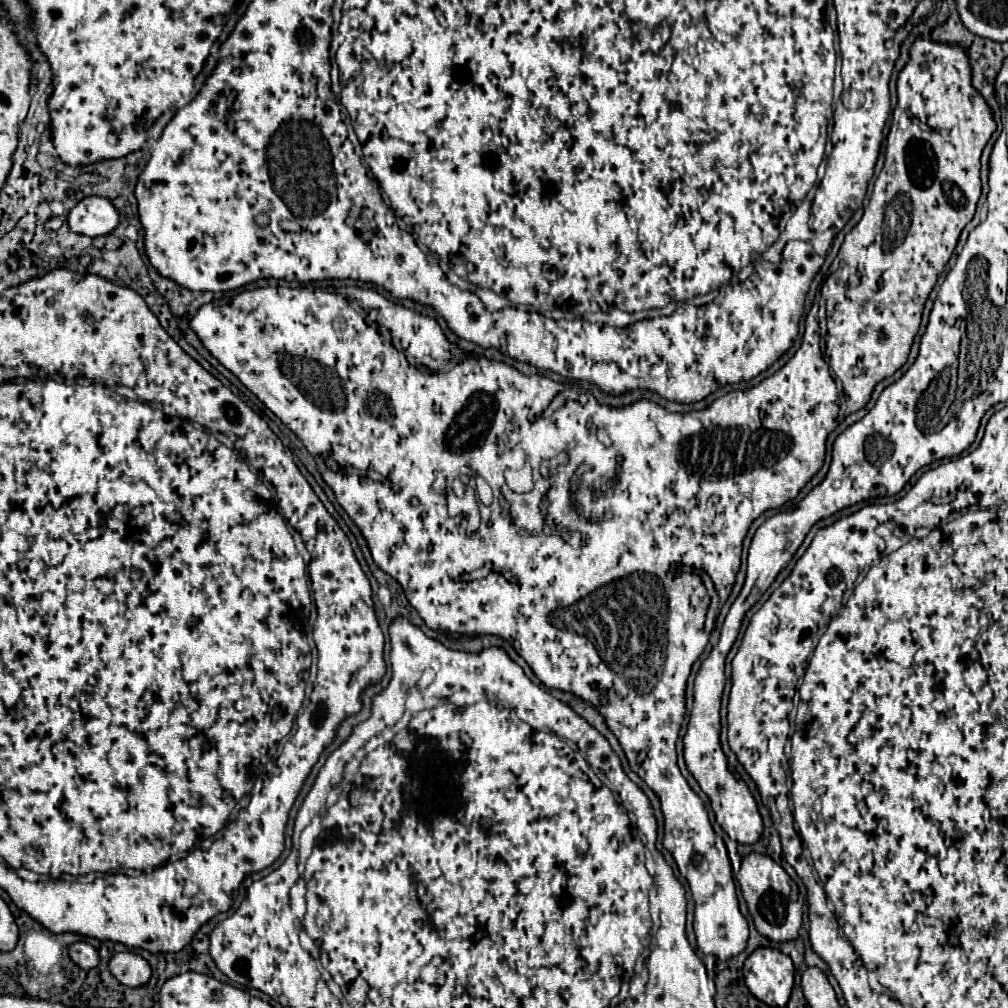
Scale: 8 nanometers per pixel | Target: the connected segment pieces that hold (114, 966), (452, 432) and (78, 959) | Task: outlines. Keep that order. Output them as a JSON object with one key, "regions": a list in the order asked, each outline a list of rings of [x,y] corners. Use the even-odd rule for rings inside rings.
{"regions":[[[[133,952],[115,954],[109,960],[109,970],[111,970],[111,974],[123,986],[129,986],[129,988],[143,986],[151,978],[151,966],[149,966],[149,962],[143,956],[133,954]]],[[[265,286],[265,288],[257,288],[257,290],[247,290],[247,292],[241,292],[241,294],[239,294],[239,296],[235,296],[235,298],[231,298],[231,300],[229,300],[229,302],[227,302],[227,304],[219,304],[219,306],[217,306],[217,302],[209,302],[209,304],[205,304],[205,306],[203,306],[203,308],[199,308],[199,312],[197,312],[197,314],[195,314],[195,318],[193,318],[193,320],[191,320],[191,328],[193,328],[193,332],[195,332],[195,334],[197,334],[197,336],[199,336],[199,340],[201,340],[201,342],[203,342],[203,346],[205,346],[205,348],[207,348],[207,350],[209,350],[209,352],[211,352],[211,354],[213,354],[213,356],[215,356],[215,358],[217,358],[217,360],[219,360],[219,362],[221,362],[221,364],[223,364],[223,366],[225,366],[225,368],[227,368],[227,370],[229,370],[229,372],[231,372],[231,374],[235,374],[235,376],[237,376],[237,378],[239,378],[239,380],[241,380],[241,382],[243,382],[243,384],[245,384],[245,386],[247,386],[247,388],[249,388],[249,390],[251,390],[251,392],[253,392],[253,394],[255,394],[255,396],[257,396],[257,398],[259,398],[259,400],[261,400],[261,402],[263,402],[263,404],[265,404],[265,406],[267,406],[267,408],[269,408],[269,410],[271,410],[271,412],[273,412],[273,414],[275,414],[275,416],[277,416],[277,418],[281,418],[281,420],[283,420],[283,422],[285,422],[285,424],[287,424],[287,426],[289,426],[289,428],[291,428],[291,432],[293,432],[293,434],[295,434],[295,436],[297,436],[297,438],[299,438],[299,440],[301,440],[301,442],[303,442],[303,446],[305,446],[305,448],[307,448],[307,452],[309,452],[309,454],[311,454],[311,456],[313,456],[313,458],[315,458],[315,462],[317,462],[317,468],[319,468],[319,472],[321,472],[321,476],[323,476],[323,480],[325,480],[325,482],[327,482],[327,486],[329,486],[329,488],[331,488],[331,490],[333,490],[333,492],[335,492],[335,498],[337,498],[337,502],[339,502],[339,504],[341,504],[341,506],[343,506],[343,510],[345,510],[345,512],[347,512],[347,514],[349,514],[349,518],[351,518],[351,520],[353,520],[353,522],[355,522],[355,524],[357,524],[357,528],[359,528],[359,530],[361,530],[361,534],[363,534],[363,536],[365,536],[365,540],[367,540],[367,544],[369,544],[369,550],[371,550],[371,554],[373,554],[373,560],[375,560],[375,564],[377,564],[377,566],[379,566],[379,568],[381,568],[381,570],[383,570],[383,572],[387,572],[387,574],[389,574],[389,576],[393,576],[393,578],[395,578],[395,580],[397,580],[397,582],[399,582],[399,584],[401,584],[401,586],[403,586],[403,590],[405,590],[405,594],[407,594],[407,600],[409,600],[409,604],[411,604],[411,606],[413,606],[413,608],[415,608],[415,610],[417,610],[417,612],[419,612],[419,614],[421,614],[421,618],[423,618],[423,620],[425,620],[425,622],[427,622],[427,626],[429,626],[429,628],[433,628],[433,630],[449,630],[449,632],[453,632],[453,634],[455,634],[455,636],[457,636],[457,634],[473,634],[473,636],[475,636],[475,634],[495,634],[495,636],[501,636],[501,638],[503,638],[503,640],[507,640],[507,642],[509,642],[509,644],[513,644],[513,648],[515,648],[515,650],[517,650],[517,654],[519,654],[519,656],[523,656],[523,658],[525,658],[525,662],[527,662],[527,664],[529,664],[529,666],[531,666],[531,668],[533,668],[533,672],[535,672],[535,676],[537,676],[537,678],[539,678],[539,680],[541,680],[541,682],[543,682],[543,684],[545,684],[545,686],[547,686],[547,688],[555,688],[555,690],[565,690],[565,692],[573,692],[573,694],[577,694],[577,696],[579,696],[579,698],[583,698],[583,700],[587,700],[587,702],[591,702],[591,704],[593,704],[593,706],[595,706],[595,708],[597,708],[597,710],[599,710],[599,712],[601,712],[601,714],[603,714],[603,716],[605,716],[605,720],[607,720],[607,726],[609,726],[609,730],[611,730],[611,732],[613,732],[613,734],[615,734],[615,736],[617,736],[617,740],[619,740],[619,744],[621,744],[621,746],[623,746],[623,750],[625,750],[625,756],[627,756],[627,760],[629,760],[629,766],[631,766],[631,770],[633,770],[633,772],[635,772],[635,774],[637,774],[637,776],[639,776],[639,778],[643,778],[643,780],[645,780],[645,782],[647,782],[647,786],[649,786],[649,788],[651,788],[651,790],[653,790],[653,792],[655,792],[655,794],[657,794],[657,796],[659,796],[659,800],[661,800],[661,810],[663,810],[663,816],[665,816],[665,838],[663,838],[663,844],[665,844],[665,848],[667,848],[667,850],[669,850],[669,852],[671,852],[671,854],[673,854],[673,858],[675,858],[675,862],[677,862],[677,866],[679,866],[679,870],[681,870],[681,874],[683,874],[683,876],[685,876],[685,878],[687,878],[687,882],[689,882],[689,888],[691,888],[691,894],[693,894],[693,900],[695,900],[695,904],[697,904],[697,908],[695,908],[695,922],[693,922],[693,928],[695,928],[695,936],[697,936],[697,942],[699,942],[699,950],[701,950],[701,952],[703,952],[703,954],[713,954],[713,956],[717,956],[717,958],[719,958],[719,960],[727,960],[727,958],[731,958],[731,956],[737,956],[737,954],[739,954],[739,952],[743,952],[743,950],[745,950],[745,946],[747,946],[747,938],[749,938],[749,928],[747,928],[747,920],[745,920],[745,918],[743,918],[743,914],[741,914],[741,912],[739,912],[739,902],[737,902],[737,894],[735,894],[735,882],[733,882],[733,870],[731,870],[731,862],[729,862],[729,858],[727,858],[727,848],[725,848],[725,842],[723,842],[723,838],[721,838],[721,836],[717,836],[717,834],[715,834],[715,830],[713,830],[713,826],[711,826],[711,822],[709,822],[709,816],[707,816],[707,810],[705,810],[705,806],[703,806],[703,800],[701,800],[701,798],[699,798],[699,796],[697,796],[697,794],[695,794],[695,792],[693,792],[693,790],[691,790],[691,786],[689,786],[689,784],[687,784],[687,780],[685,780],[685,776],[683,776],[683,774],[681,774],[681,772],[679,772],[679,766],[677,766],[677,752],[675,752],[675,742],[677,742],[677,736],[679,736],[679,728],[681,728],[681,724],[683,724],[683,716],[685,716],[685,713],[686,713],[686,702],[685,702],[685,701],[686,701],[686,699],[685,699],[685,690],[686,690],[686,684],[687,684],[687,679],[688,679],[688,678],[689,678],[689,674],[691,674],[691,666],[693,666],[693,664],[695,664],[695,660],[697,660],[697,658],[699,658],[699,656],[701,656],[701,652],[703,652],[703,650],[705,650],[705,646],[707,646],[707,642],[709,642],[709,634],[705,634],[705,632],[703,632],[703,624],[705,624],[705,614],[707,614],[707,606],[709,606],[709,598],[705,598],[705,586],[703,586],[703,584],[701,584],[701,578],[699,578],[699,574],[695,574],[695,572],[689,572],[689,568],[701,568],[701,570],[705,570],[705,572],[707,572],[707,574],[709,574],[709,576],[711,576],[711,580],[713,580],[713,584],[715,584],[715,588],[717,588],[717,592],[719,592],[719,598],[720,598],[720,601],[719,601],[719,608],[720,608],[720,607],[721,607],[721,606],[722,606],[722,605],[723,605],[723,604],[724,604],[724,603],[725,603],[725,602],[726,602],[726,601],[727,601],[727,599],[728,599],[728,598],[729,598],[729,594],[731,594],[731,588],[733,588],[733,584],[735,584],[735,576],[737,576],[737,572],[739,572],[739,566],[741,566],[741,544],[743,544],[743,538],[745,538],[745,534],[747,534],[747,530],[749,530],[749,526],[751,526],[751,524],[753,524],[753,520],[755,520],[755,518],[759,518],[759,516],[761,516],[761,514],[763,514],[763,512],[765,512],[765,510],[767,510],[767,508],[779,508],[779,506],[783,506],[783,504],[785,504],[785,502],[787,502],[787,500],[793,500],[793,498],[795,498],[795,496],[797,496],[797,494],[799,494],[799,490],[801,490],[801,488],[803,488],[803,486],[805,486],[805,484],[807,484],[807,482],[809,482],[809,480],[811,480],[811,478],[813,478],[813,476],[815,476],[815,474],[817,474],[817,472],[819,472],[819,468],[821,468],[821,466],[823,466],[823,462],[825,462],[825,452],[827,452],[827,448],[825,448],[825,440],[827,440],[827,436],[829,436],[829,434],[831,434],[831,426],[835,426],[835,428],[836,428],[836,426],[837,426],[837,425],[838,425],[838,421],[837,421],[837,418],[838,418],[838,413],[839,413],[839,409],[840,409],[840,396],[839,396],[839,393],[838,393],[838,390],[837,390],[837,387],[836,387],[836,384],[835,384],[835,381],[834,381],[834,379],[833,379],[833,378],[831,378],[831,374],[829,374],[829,370],[827,370],[827,362],[825,362],[825,358],[823,358],[823,354],[821,354],[821,349],[820,349],[820,347],[819,347],[819,323],[818,323],[818,320],[816,320],[816,319],[817,319],[817,317],[816,317],[816,316],[815,316],[815,315],[817,315],[817,312],[818,312],[818,309],[819,309],[819,305],[818,305],[818,304],[817,304],[817,303],[816,303],[816,302],[815,302],[815,303],[814,303],[814,304],[813,304],[813,305],[812,305],[812,308],[811,308],[811,309],[810,309],[810,311],[809,311],[809,312],[808,312],[808,314],[807,314],[807,315],[808,315],[808,316],[806,316],[806,319],[807,319],[807,320],[806,320],[806,321],[805,321],[805,332],[804,332],[804,334],[803,334],[803,337],[802,337],[802,344],[801,344],[801,346],[800,346],[800,348],[799,348],[799,350],[797,350],[797,352],[795,352],[795,356],[793,356],[793,358],[791,358],[791,360],[789,360],[789,362],[787,362],[787,364],[785,364],[785,366],[783,366],[783,368],[781,368],[781,370],[777,370],[777,372],[775,372],[775,374],[773,374],[773,376],[769,376],[769,378],[765,378],[765,380],[763,380],[763,382],[761,382],[761,384],[757,384],[757,386],[753,386],[753,388],[749,388],[749,390],[737,390],[737,392],[729,392],[729,394],[725,394],[725,396],[721,396],[721,398],[717,398],[717,400],[715,400],[715,402],[713,402],[713,404],[711,404],[711,406],[709,406],[709,408],[705,408],[705,410],[699,410],[699,412],[687,412],[687,414],[671,414],[671,412],[667,412],[667,410],[663,410],[663,408],[661,408],[661,406],[657,406],[657,404],[653,404],[653,402],[649,402],[649,400],[639,400],[639,402],[635,402],[635,404],[631,404],[631,406],[625,406],[625,408],[617,408],[617,410],[615,410],[615,408],[613,408],[613,407],[610,407],[610,406],[606,406],[606,405],[601,405],[601,404],[600,404],[600,403],[598,403],[598,401],[597,401],[597,400],[596,400],[596,398],[595,398],[595,397],[594,397],[594,395],[592,395],[592,394],[591,394],[591,393],[588,393],[588,400],[587,400],[587,403],[586,403],[586,415],[585,415],[585,405],[582,405],[582,404],[580,404],[580,403],[579,403],[579,402],[576,402],[576,401],[568,401],[568,402],[567,402],[567,403],[566,403],[566,405],[564,405],[564,406],[563,406],[563,407],[561,407],[561,408],[560,408],[560,409],[558,409],[558,410],[557,410],[557,411],[556,411],[556,412],[554,412],[554,414],[553,414],[553,415],[552,415],[552,416],[551,416],[551,418],[550,418],[550,419],[544,419],[544,418],[541,418],[541,416],[543,416],[543,412],[545,412],[545,408],[547,408],[547,406],[549,406],[549,404],[551,404],[551,402],[553,402],[553,398],[555,398],[555,396],[557,396],[557,394],[561,394],[561,392],[563,392],[563,384],[557,384],[557,382],[553,382],[553,380],[549,380],[549,378],[545,378],[545,376],[525,376],[525,374],[521,374],[521,372],[517,372],[517,370],[515,370],[515,368],[511,368],[511,366],[507,366],[507,364],[501,364],[501,362],[489,362],[489,360],[483,360],[483,358],[481,358],[481,360],[473,360],[473,358],[469,358],[469,356],[465,356],[465,358],[461,358],[461,356],[463,356],[463,354],[461,354],[461,350],[459,350],[459,348],[457,348],[457,346],[455,346],[455,344],[451,344],[451,342],[449,342],[449,340],[447,340],[447,338],[445,338],[445,336],[443,336],[443,332],[441,332],[441,328],[439,328],[439,324],[437,324],[437,322],[435,322],[435,320],[433,320],[433,318],[429,318],[429,316],[421,316],[421,314],[419,314],[419,312],[413,312],[413,310],[407,310],[407,308],[403,308],[403,306],[395,306],[395,304],[391,304],[391,302],[389,302],[389,300],[387,300],[387,298],[383,298],[383,296],[381,296],[381,294],[377,294],[377,292],[375,292],[375,290],[365,290],[365,288],[355,288],[355,286],[353,286],[353,292],[351,292],[351,294],[345,294],[345,292],[343,292],[343,296],[339,296],[339,294],[333,294],[333,292],[311,292],[311,290],[307,290],[307,288],[283,288],[283,286]],[[433,368],[447,368],[447,372],[449,372],[449,374],[439,374],[439,372],[433,372]],[[597,427],[598,427],[598,428],[599,428],[599,427],[605,427],[605,430],[607,430],[607,432],[608,432],[608,433],[609,433],[609,438],[611,438],[611,446],[603,446],[603,445],[602,445],[602,444],[601,444],[601,443],[600,443],[600,441],[599,441],[599,440],[598,440],[598,438],[597,438]],[[562,452],[566,452],[566,453],[567,453],[567,454],[568,454],[568,456],[569,456],[569,459],[568,459],[568,463],[567,463],[567,464],[564,464],[564,465],[559,465],[559,466],[557,466],[557,470],[556,470],[556,472],[555,472],[555,474],[554,474],[554,475],[553,475],[553,476],[552,476],[552,477],[551,477],[551,478],[543,478],[543,476],[541,476],[541,470],[539,470],[539,466],[541,466],[541,464],[542,464],[542,462],[543,462],[543,461],[545,461],[545,460],[552,460],[552,459],[554,459],[554,458],[556,458],[556,457],[557,457],[557,455],[559,455],[559,454],[560,454],[560,453],[562,453]],[[525,461],[528,461],[528,462],[529,462],[529,463],[530,463],[530,464],[531,464],[531,467],[532,467],[532,471],[533,471],[533,482],[535,482],[535,486],[533,486],[533,490],[531,490],[531,492],[529,492],[529,494],[515,494],[515,492],[513,492],[513,490],[509,490],[509,486],[507,486],[507,482],[505,482],[505,476],[503,476],[503,474],[505,474],[505,470],[507,470],[507,468],[521,468],[521,466],[523,466],[523,464],[525,464]],[[591,470],[597,470],[597,474],[599,474],[599,476],[603,476],[603,478],[605,478],[605,480],[603,480],[603,482],[605,482],[605,484],[607,484],[607,483],[611,483],[611,482],[612,482],[612,481],[614,481],[614,480],[615,480],[615,484],[622,484],[622,491],[623,491],[623,492],[621,492],[621,498],[623,498],[623,504],[621,504],[621,506],[623,506],[623,516],[621,516],[621,514],[617,514],[617,510],[615,510],[615,502],[617,502],[617,500],[615,500],[615,498],[611,498],[611,510],[609,510],[609,512],[605,512],[605,516],[603,516],[603,518],[601,518],[601,522],[591,522],[591,520],[587,520],[587,519],[583,519],[583,520],[582,520],[582,522],[581,522],[581,518],[582,518],[582,517],[583,517],[583,516],[581,516],[581,515],[580,515],[580,514],[579,514],[579,513],[578,513],[578,512],[575,512],[575,510],[573,510],[573,504],[571,504],[571,499],[573,499],[573,495],[572,495],[572,494],[573,494],[573,486],[577,486],[577,478],[579,478],[579,474],[583,474],[583,472],[591,472]],[[463,474],[467,474],[467,476],[473,476],[473,474],[479,474],[479,476],[481,476],[481,478],[485,478],[485,480],[487,480],[487,484],[489,484],[489,486],[491,486],[491,490],[493,490],[493,504],[491,504],[491,506],[483,506],[483,504],[481,504],[481,502],[479,502],[479,510],[481,510],[481,524],[480,524],[480,527],[479,527],[479,528],[478,528],[478,530],[477,530],[477,534],[475,534],[475,536],[473,536],[473,538],[469,538],[469,536],[467,536],[467,533],[466,533],[466,518],[465,518],[465,517],[463,517],[463,518],[462,518],[462,520],[461,520],[461,521],[460,521],[460,520],[459,520],[459,517],[460,517],[460,515],[458,515],[458,516],[456,516],[456,517],[450,517],[450,516],[449,516],[449,514],[447,514],[447,494],[445,494],[445,492],[447,492],[447,488],[453,488],[453,492],[454,492],[454,493],[455,493],[455,494],[456,494],[456,495],[457,495],[457,496],[463,496],[463,492],[465,492],[465,488],[467,488],[467,484],[463,484],[463,480],[461,480],[461,478],[463,478]],[[501,494],[503,494],[503,496],[505,496],[505,498],[507,498],[507,502],[509,502],[509,516],[511,516],[511,518],[513,518],[513,522],[511,522],[511,518],[501,518],[501,506],[499,506],[499,496],[501,496]],[[543,498],[547,498],[547,500],[549,500],[549,504],[547,504],[547,514],[541,514],[541,508],[539,508],[539,506],[541,506],[541,500],[543,500]],[[519,528],[523,528],[523,530],[529,530],[529,532],[537,532],[537,534],[531,534],[531,536],[519,536],[519,534],[517,534],[517,530],[519,530]],[[547,528],[549,528],[549,530],[551,530],[551,534],[543,534],[543,532],[545,532],[545,530],[547,530]],[[571,532],[581,532],[581,548],[577,548],[577,552],[575,552],[575,554],[573,554],[573,552],[571,552],[571,550],[573,550],[573,546],[571,546],[571,544],[569,544],[569,542],[567,542],[567,540],[565,540],[565,534],[571,534]],[[621,578],[623,578],[623,588],[613,588],[613,584],[611,584],[611,582],[615,582],[615,580],[621,580]],[[591,592],[593,592],[593,606],[573,606],[573,604],[575,604],[575,602],[579,602],[579,600],[581,600],[581,598],[585,598],[585,596],[587,596],[587,594],[591,594]]],[[[75,942],[75,944],[71,944],[71,946],[69,946],[69,956],[71,956],[71,960],[73,960],[77,966],[81,966],[81,968],[85,968],[85,970],[95,968],[95,966],[99,964],[99,954],[97,954],[97,950],[95,950],[91,944],[87,944],[87,942]]]]}

